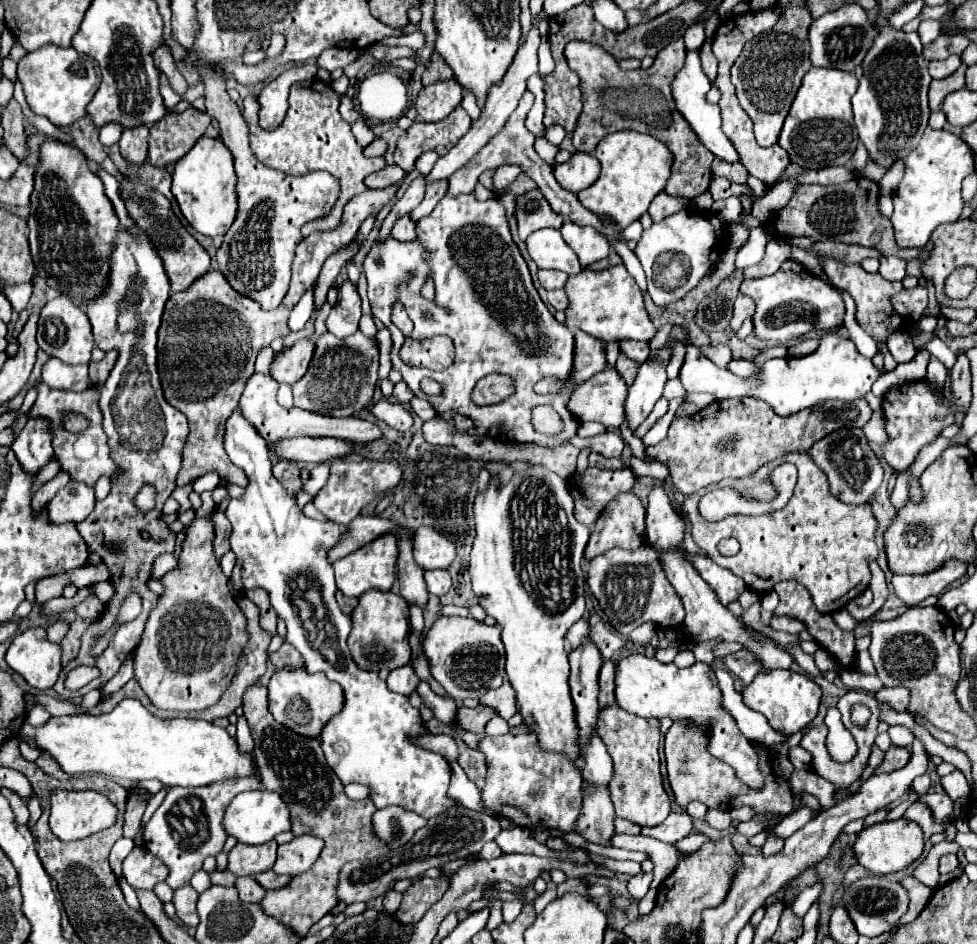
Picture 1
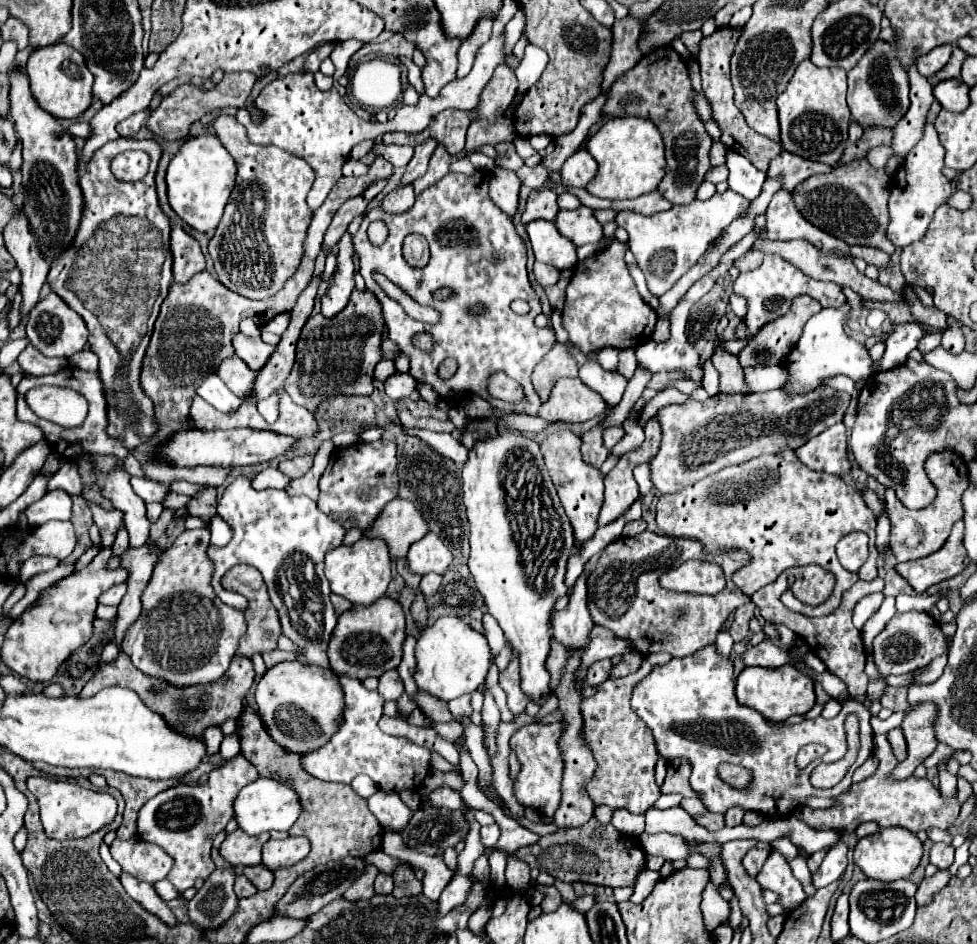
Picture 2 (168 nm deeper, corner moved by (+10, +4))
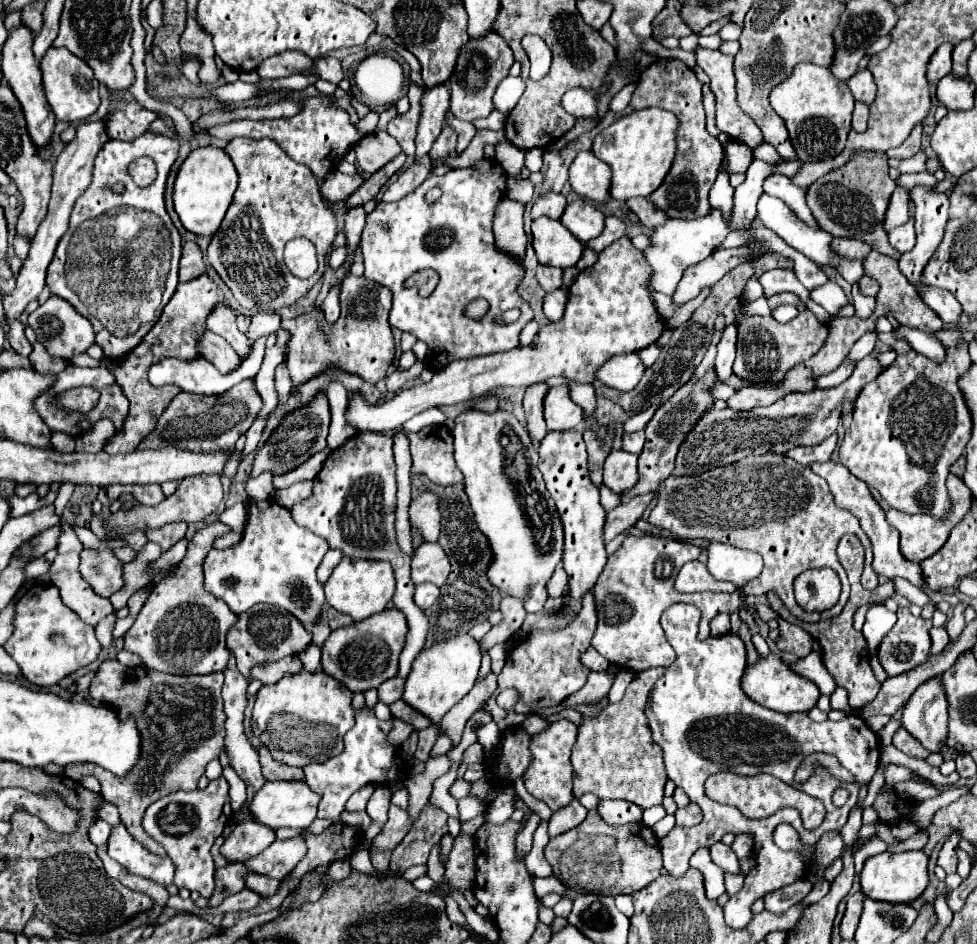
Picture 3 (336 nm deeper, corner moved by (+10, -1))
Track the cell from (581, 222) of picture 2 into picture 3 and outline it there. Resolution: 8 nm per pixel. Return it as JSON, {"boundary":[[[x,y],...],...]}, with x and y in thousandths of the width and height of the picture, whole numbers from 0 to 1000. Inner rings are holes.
{"boundary":[[[586,212],[580,216],[574,235],[589,252],[601,258],[605,252],[611,252],[617,246],[619,227],[599,212]]]}

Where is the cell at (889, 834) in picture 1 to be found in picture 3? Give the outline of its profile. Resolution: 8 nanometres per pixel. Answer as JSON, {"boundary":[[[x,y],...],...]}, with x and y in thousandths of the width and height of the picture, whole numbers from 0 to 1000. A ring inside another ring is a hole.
{"boundary":[[[932,900],[932,903],[924,903],[924,905],[898,905],[892,907],[881,924],[881,943],[887,951],[898,953],[898,956],[920,956],[920,958],[932,958],[939,951],[943,951],[943,947],[947,945],[949,936],[951,936],[951,928],[949,928],[949,913],[951,907],[945,900]]]}

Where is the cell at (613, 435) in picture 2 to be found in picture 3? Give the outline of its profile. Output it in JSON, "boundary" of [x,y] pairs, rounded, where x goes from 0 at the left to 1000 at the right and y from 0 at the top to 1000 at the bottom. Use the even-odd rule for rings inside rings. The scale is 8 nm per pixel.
{"boundary":[[[658,456],[638,462],[638,477],[646,479],[646,481],[656,481],[658,470],[660,470],[660,460],[658,460]]]}

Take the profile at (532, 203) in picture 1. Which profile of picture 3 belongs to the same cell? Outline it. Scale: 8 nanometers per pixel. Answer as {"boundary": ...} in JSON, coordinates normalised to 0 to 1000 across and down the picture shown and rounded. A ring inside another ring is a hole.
{"boundary":[[[558,203],[554,206],[548,214],[546,214],[546,220],[544,220],[544,231],[552,231],[552,229],[562,229],[566,233],[572,233],[576,222],[580,218],[580,212],[576,206],[570,206],[570,203]]]}

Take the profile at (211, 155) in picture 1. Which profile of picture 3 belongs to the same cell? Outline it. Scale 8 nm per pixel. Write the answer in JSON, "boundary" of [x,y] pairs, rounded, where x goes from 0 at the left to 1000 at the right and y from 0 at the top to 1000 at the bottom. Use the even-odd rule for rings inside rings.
{"boundary":[[[220,155],[198,159],[183,178],[177,203],[179,225],[183,227],[183,233],[189,239],[189,244],[206,250],[218,250],[238,212],[241,199],[243,199],[243,182],[230,159]]]}

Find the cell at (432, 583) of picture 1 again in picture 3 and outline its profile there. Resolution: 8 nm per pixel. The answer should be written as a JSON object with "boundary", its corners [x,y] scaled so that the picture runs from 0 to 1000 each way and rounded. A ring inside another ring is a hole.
{"boundary":[[[429,619],[425,621],[425,640],[431,644],[431,646],[437,646],[443,642],[443,638],[449,633],[449,623],[445,619]]]}

